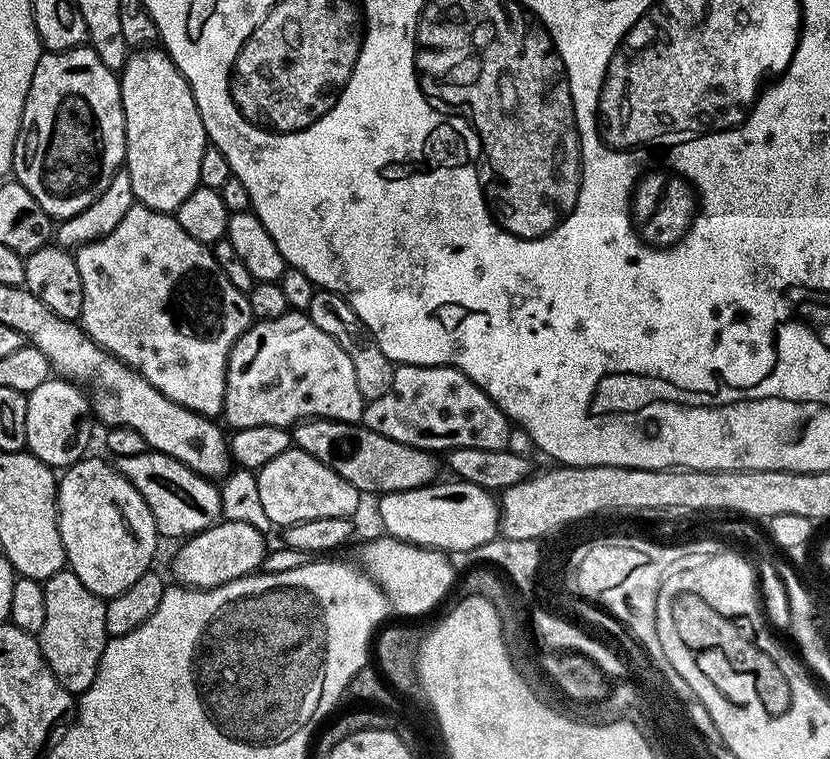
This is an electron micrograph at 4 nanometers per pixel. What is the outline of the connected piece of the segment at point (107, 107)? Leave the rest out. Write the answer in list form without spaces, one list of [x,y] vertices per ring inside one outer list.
[[[90,46],[71,48],[65,52],[45,51],[34,70],[26,106],[22,110],[20,133],[12,155],[14,180],[34,196],[38,205],[57,221],[69,220],[74,214],[86,210],[116,172],[125,167],[126,114],[122,110],[120,78],[94,54]]]

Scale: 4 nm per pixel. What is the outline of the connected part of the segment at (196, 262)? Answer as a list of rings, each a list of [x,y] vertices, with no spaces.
[[[135,203],[130,210],[126,210],[126,218],[122,218],[122,222],[118,222],[118,226],[114,226],[110,234],[106,234],[101,240],[83,244],[75,253],[75,258],[78,274],[82,274],[82,290],[84,291],[79,323],[87,332],[88,337],[99,344],[105,352],[117,356],[122,363],[129,364],[139,376],[146,378],[146,382],[150,382],[150,386],[154,386],[154,390],[166,394],[166,398],[178,402],[178,406],[186,406],[186,410],[197,412],[199,416],[219,417],[224,410],[230,350],[238,342],[241,334],[254,323],[254,317],[246,293],[238,290],[229,278],[226,278],[226,274],[219,268],[213,256],[213,249],[209,245],[199,244],[193,236],[186,234],[186,230],[182,230],[182,226],[176,221],[175,215],[155,212],[147,208],[145,204]]]

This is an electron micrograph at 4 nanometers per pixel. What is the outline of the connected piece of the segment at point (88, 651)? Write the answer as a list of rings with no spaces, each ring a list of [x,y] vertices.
[[[70,570],[43,581],[46,598],[46,622],[38,633],[40,649],[52,673],[73,694],[83,694],[94,682],[100,659],[109,642],[106,630],[106,600],[96,596]]]

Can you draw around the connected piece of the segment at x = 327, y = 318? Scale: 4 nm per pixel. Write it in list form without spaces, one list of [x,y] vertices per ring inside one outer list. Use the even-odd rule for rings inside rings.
[[[318,290],[306,311],[318,330],[330,334],[330,338],[334,338],[334,342],[338,342],[338,346],[350,354],[350,362],[354,362],[354,374],[358,374],[358,390],[362,390],[362,398],[366,402],[382,398],[382,394],[386,394],[394,382],[397,365],[386,358],[386,354],[382,354],[382,346],[378,346],[371,330],[365,326],[362,318],[358,318],[358,314],[354,314],[348,301],[338,292]]]

